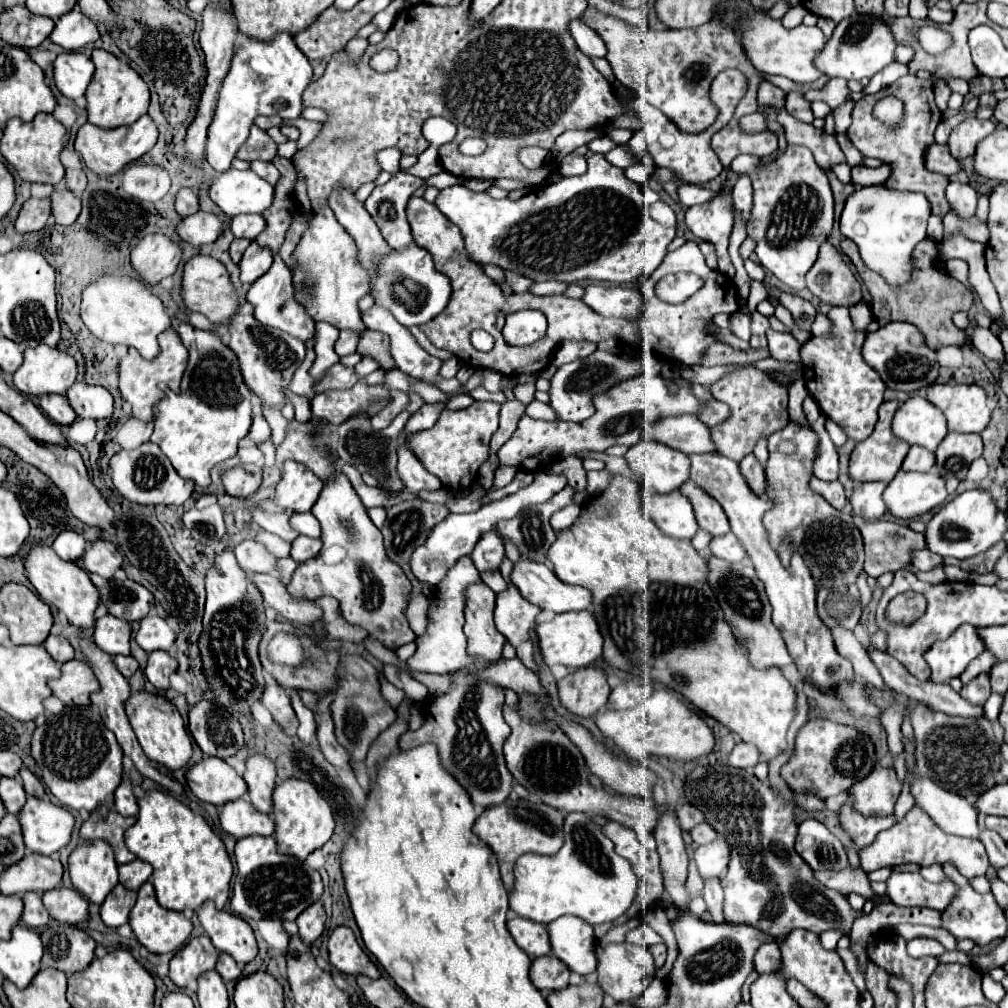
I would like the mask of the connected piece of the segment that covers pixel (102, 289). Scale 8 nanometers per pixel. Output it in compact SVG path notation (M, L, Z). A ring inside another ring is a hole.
M126 275L98 277L82 293L82 321L94 337L112 343L136 347L144 359L158 355L156 337L170 327L170 317L164 311L162 301L152 293L150 285Z

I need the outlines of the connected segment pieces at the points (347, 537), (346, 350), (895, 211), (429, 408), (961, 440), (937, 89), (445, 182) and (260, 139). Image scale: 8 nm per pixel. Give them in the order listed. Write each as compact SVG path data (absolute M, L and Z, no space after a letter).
M342 473L336 481L324 485L316 505L312 507L312 515L322 525L322 549L312 561L306 561L294 571L288 593L310 601L324 595L338 599L342 617L348 623L366 629L368 635L384 643L390 651L414 641L416 635L410 631L406 619L412 583L398 565L388 561L380 529L370 521L366 507Z
M342 329L340 337L336 341L336 353L340 357L352 355L352 353L356 353L356 345L358 345L358 333L350 331L350 329Z
M886 185L858 187L846 199L840 231L858 245L864 263L872 271L880 273L890 285L904 285L912 271L912 249L926 239L926 223L930 215L932 207L922 193L888 189Z
M424 403L422 409L408 419L408 423L406 423L406 427L404 427L406 437L412 435L412 433L418 433L418 431L422 431L422 429L432 427L432 425L436 423L436 417L440 415L440 411L442 411L442 407L440 407L438 403L434 403L434 405Z
M950 431L948 437L938 445L936 449L936 471L948 479L958 477L964 479L968 473L968 467L974 459L982 455L982 437L972 433L954 433Z
M939 79L934 85L935 103L940 111L945 112L948 108L948 100L952 94L945 80Z
M442 171L438 175L432 175L430 179L426 179L426 185L436 187L436 189L444 189L444 187L450 187L450 185L456 185L456 183L460 183L460 177L452 175L452 173L446 173L446 171Z
M254 125L248 141L238 149L236 157L244 161L256 161L256 159L272 161L278 155L276 151L278 151L278 145L272 141L272 137Z

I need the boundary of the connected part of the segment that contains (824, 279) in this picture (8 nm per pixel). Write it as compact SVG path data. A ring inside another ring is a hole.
M824 243L820 247L820 257L812 271L806 275L808 289L830 305L852 307L862 299L862 289L850 267L842 261L836 247Z

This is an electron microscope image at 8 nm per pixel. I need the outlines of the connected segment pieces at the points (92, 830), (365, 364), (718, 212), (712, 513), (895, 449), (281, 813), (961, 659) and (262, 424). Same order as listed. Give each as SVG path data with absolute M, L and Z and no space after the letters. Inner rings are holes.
M94 811L90 815L88 821L82 823L80 827L80 839L82 841L94 841L94 839L102 839L106 841L112 849L114 849L114 855L116 855L116 863L130 863L134 861L136 857L126 849L126 843L124 843L124 831L128 827L134 825L134 817L122 817L118 813L110 813L106 819L100 817L98 811Z
M364 357L354 369L356 369L356 375L360 377L360 379L364 379L366 375L370 375L372 371L376 371L380 365L376 365L376 361L372 361L372 359L368 359L368 357Z
M726 187L714 199L688 207L684 221L698 239L716 245L718 270L732 279L736 273L728 252L730 233L734 227L732 189Z
M686 481L680 491L692 501L698 525L708 531L712 537L722 537L730 531L726 513L722 511L718 501L712 501L712 497L708 497L702 489L696 489L696 485L692 485L692 481Z
M884 401L880 405L880 417L878 417L878 423L876 423L876 429L872 431L872 435L862 441L860 445L854 447L852 455L850 455L850 477L852 481L892 481L892 477L896 475L896 471L900 469L908 449L910 449L910 443L906 441L900 441L894 433L892 433L892 419L894 419L894 413L898 409L898 401Z
M286 779L274 789L274 811L272 819L276 823L276 843L278 843L278 853L298 857L304 861L312 851L320 849L334 831L334 815L330 805L320 797L320 793L314 789L314 785L308 785L306 781L300 779Z
M962 625L948 639L932 645L924 659L932 669L930 681L948 683L954 677L960 677L968 663L984 651L984 643L976 637L976 627Z
M256 409L256 413L254 413L254 417L252 417L252 427L250 427L250 433L248 433L248 439L252 439L256 445L260 445L260 443L264 443L264 441L268 441L270 439L270 427L268 427L268 423L266 423L266 419L262 417L262 413Z

